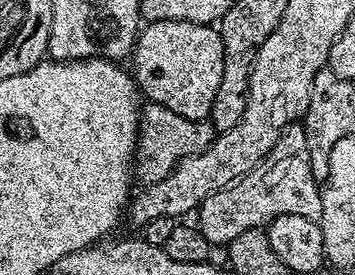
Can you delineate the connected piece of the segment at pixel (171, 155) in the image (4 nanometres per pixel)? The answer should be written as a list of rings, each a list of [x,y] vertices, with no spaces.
[[[149,103],[146,106],[139,113],[137,152],[131,162],[132,172],[136,180],[137,177],[141,180],[142,186],[154,185],[159,183],[159,179],[167,179],[167,175],[171,175],[180,161],[207,151],[215,136],[213,122],[208,119],[192,121],[183,119],[183,115],[175,115],[175,111],[162,105]]]

